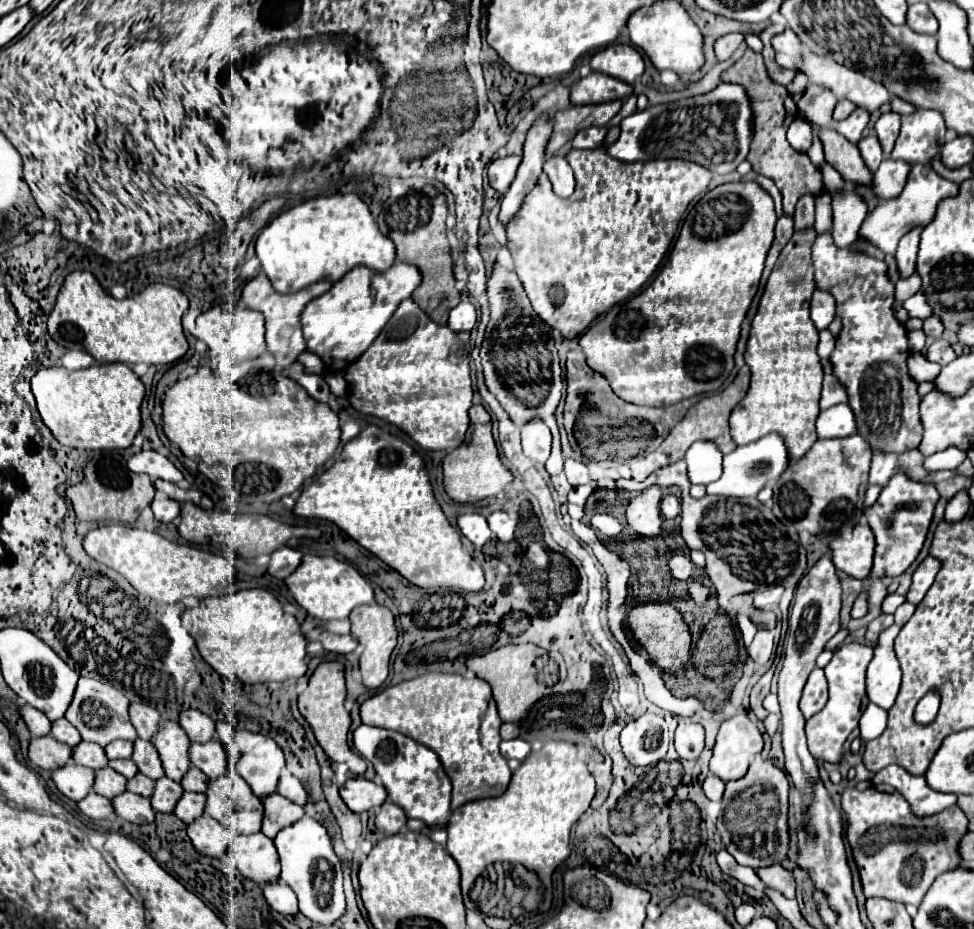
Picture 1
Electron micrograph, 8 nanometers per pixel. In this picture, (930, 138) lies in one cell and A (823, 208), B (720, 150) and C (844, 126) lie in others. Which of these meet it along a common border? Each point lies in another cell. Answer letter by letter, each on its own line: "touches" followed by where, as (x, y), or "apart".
A: apart
B: apart
C: apart

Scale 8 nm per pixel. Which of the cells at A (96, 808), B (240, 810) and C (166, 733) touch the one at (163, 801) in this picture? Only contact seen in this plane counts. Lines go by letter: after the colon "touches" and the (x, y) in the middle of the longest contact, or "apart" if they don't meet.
A: apart
B: apart
C: touches (172, 779)

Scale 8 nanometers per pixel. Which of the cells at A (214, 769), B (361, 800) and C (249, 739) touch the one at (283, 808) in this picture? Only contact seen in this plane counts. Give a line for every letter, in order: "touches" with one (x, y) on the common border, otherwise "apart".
A: apart
B: apart
C: touches (267, 794)

